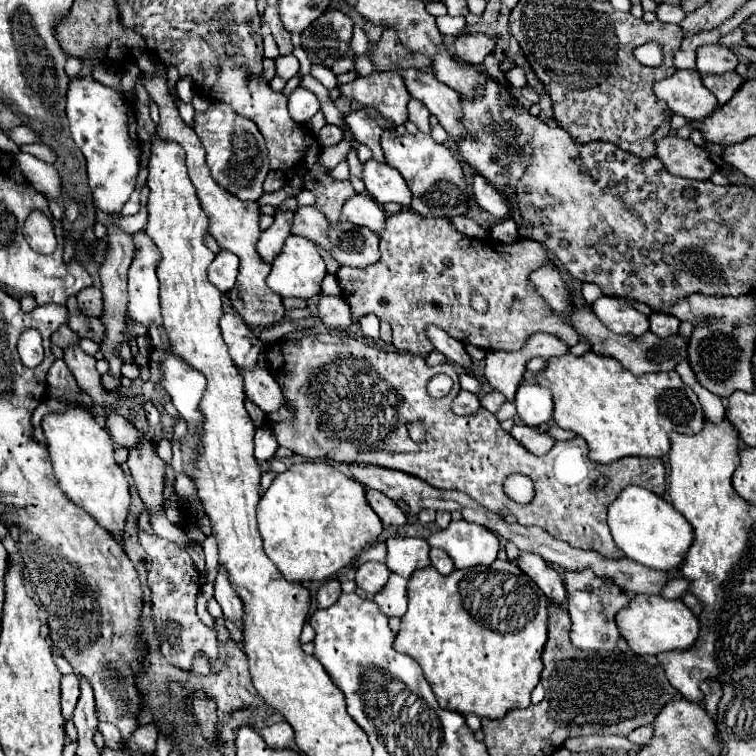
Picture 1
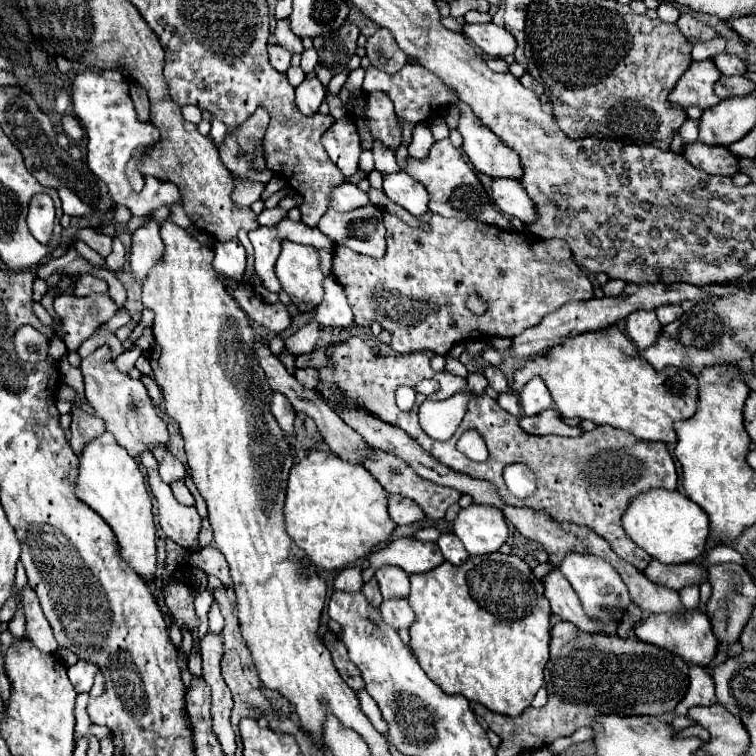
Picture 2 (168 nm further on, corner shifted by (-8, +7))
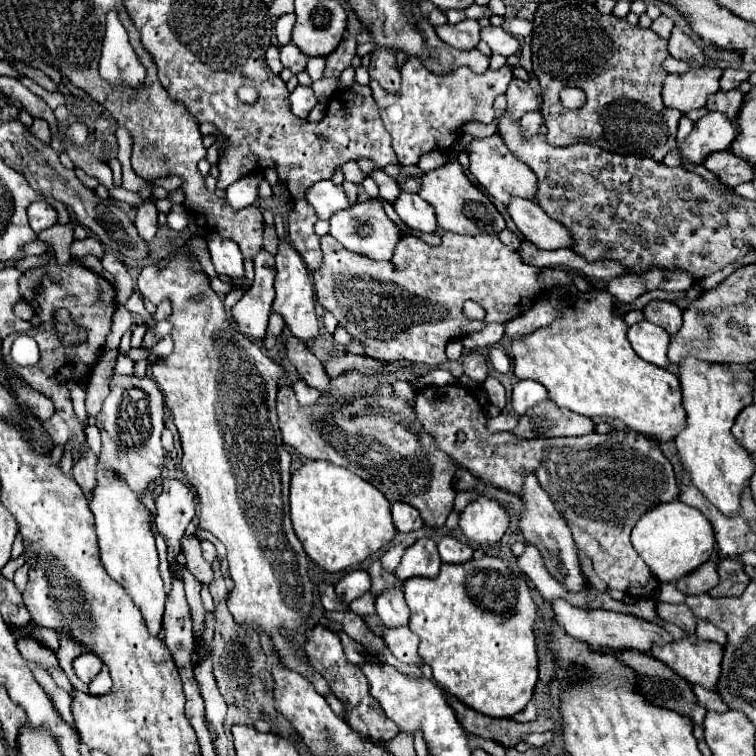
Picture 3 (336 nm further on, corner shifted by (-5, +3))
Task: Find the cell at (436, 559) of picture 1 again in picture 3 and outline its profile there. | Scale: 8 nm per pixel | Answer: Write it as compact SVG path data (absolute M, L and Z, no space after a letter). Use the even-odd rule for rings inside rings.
M442 537L442 541L438 543L438 551L444 563L464 563L472 557L472 549L454 537Z

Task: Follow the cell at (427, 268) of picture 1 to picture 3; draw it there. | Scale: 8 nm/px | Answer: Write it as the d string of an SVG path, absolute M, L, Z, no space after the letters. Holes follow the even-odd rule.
M448 231L442 235L442 245L438 247L426 245L418 237L402 237L392 261L388 263L374 263L368 257L352 253L342 247L332 235L320 237L320 249L322 263L312 271L318 303L338 319L338 327L346 329L354 341L362 343L368 357L384 361L410 361L440 367L442 363L446 363L444 347L450 339L480 331L484 327L482 321L464 317L464 301L472 299L482 305L486 311L486 323L508 323L510 319L528 311L534 297L542 291L542 283L538 281L540 269L522 263L518 253L502 245L498 235L494 233L470 237L458 233L454 235Z

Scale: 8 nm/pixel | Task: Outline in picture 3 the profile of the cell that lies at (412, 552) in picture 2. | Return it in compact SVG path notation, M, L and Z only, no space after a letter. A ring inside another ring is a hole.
M418 539L404 551L402 563L396 569L396 575L406 581L410 577L434 577L440 569L440 557L436 543L432 539Z

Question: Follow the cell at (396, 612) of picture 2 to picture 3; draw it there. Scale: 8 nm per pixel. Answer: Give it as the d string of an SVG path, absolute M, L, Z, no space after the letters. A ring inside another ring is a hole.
M404 625L402 629L386 629L384 641L398 661L416 667L424 665L418 655L418 637L408 629L408 625Z

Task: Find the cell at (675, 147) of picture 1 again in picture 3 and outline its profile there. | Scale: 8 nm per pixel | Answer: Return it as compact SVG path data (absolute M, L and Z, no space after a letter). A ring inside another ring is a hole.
M718 151L712 153L706 161L704 167L708 171L712 171L716 177L720 177L720 181L724 185L736 187L740 183L752 181L754 179L754 169L748 161L736 157L732 151Z

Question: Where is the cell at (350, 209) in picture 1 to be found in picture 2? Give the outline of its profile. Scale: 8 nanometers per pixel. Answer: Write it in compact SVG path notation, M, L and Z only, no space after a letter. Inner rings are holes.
M343 183L339 185L337 189L333 189L333 197L331 197L331 209L335 211L353 211L353 209L359 209L359 207L365 207L365 205L371 205L369 201L369 195L363 193L357 185L353 183Z

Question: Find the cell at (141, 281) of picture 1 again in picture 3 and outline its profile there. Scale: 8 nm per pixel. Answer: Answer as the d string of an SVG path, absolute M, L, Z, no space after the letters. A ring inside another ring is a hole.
M154 197L146 199L142 205L138 205L134 225L136 225L142 239L152 239L156 235L156 231L158 231L156 217L158 217L158 209L154 205Z

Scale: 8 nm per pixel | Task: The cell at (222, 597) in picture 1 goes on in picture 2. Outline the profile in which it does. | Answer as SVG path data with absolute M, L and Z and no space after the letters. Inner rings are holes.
M203 547L199 553L191 553L191 565L203 569L205 573L213 573L217 579L221 579L225 583L225 587L231 591L233 589L233 581L229 575L229 567L225 557L221 557L221 553L215 547Z

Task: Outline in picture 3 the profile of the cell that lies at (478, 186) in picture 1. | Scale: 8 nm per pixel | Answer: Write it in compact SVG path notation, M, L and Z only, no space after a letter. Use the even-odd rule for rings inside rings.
M514 199L508 205L508 213L524 239L534 243L538 249L562 249L574 245L568 227L550 219L544 209L534 201Z

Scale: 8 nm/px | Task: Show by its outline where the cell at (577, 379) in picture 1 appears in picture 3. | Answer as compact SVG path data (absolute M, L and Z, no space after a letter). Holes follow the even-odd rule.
M596 287L588 293L578 295L576 301L572 305L566 305L560 317L556 317L550 325L512 339L514 373L518 379L534 379L542 383L548 389L548 397L562 409L566 407L592 419L620 419L632 431L646 433L658 441L670 441L686 427L686 411L682 407L678 377L668 369L640 359L634 353L626 337L628 325L624 323L624 317L616 313L616 307L616 299Z

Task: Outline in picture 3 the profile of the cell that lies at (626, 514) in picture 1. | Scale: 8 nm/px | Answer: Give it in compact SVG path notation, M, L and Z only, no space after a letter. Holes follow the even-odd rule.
M672 501L650 509L632 529L632 545L636 553L662 583L676 583L690 571L696 571L710 559L714 543L716 541L710 521L706 521L706 517L698 509L688 507L682 501Z

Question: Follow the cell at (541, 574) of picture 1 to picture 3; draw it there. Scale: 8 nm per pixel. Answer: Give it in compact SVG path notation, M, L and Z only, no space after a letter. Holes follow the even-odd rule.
M556 599L552 601L552 607L554 607L554 613L556 613L556 621L566 629L568 635L588 643L592 649L612 649L612 651L638 651L638 653L650 653L652 647L662 647L662 645L668 645L672 643L672 635L652 623L652 621L646 621L646 619L640 619L640 617L634 617L634 615L624 615L624 613L612 613L612 611L606 611L606 609L592 609L592 611L586 611L586 609L580 609L580 607L574 607L570 603L566 603L564 599Z

